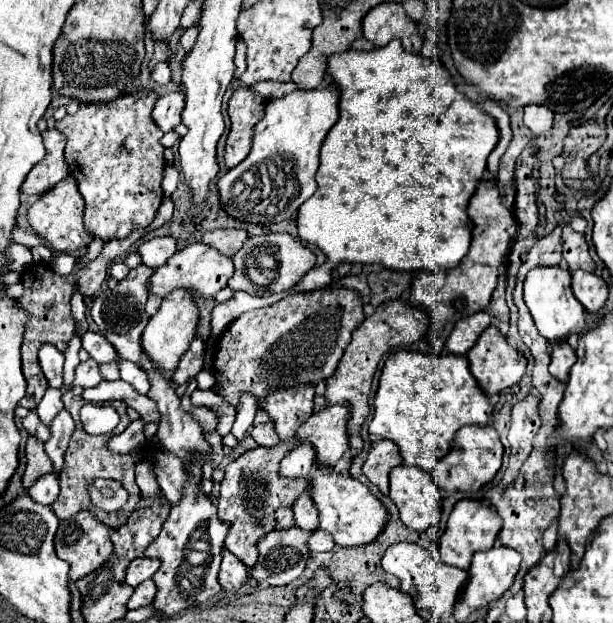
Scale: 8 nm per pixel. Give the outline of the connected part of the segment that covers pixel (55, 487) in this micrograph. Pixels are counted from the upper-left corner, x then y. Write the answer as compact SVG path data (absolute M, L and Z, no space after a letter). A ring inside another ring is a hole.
M49 473L47 477L41 477L31 489L29 495L35 503L41 505L53 505L53 501L59 495L59 479L55 477L55 473Z

